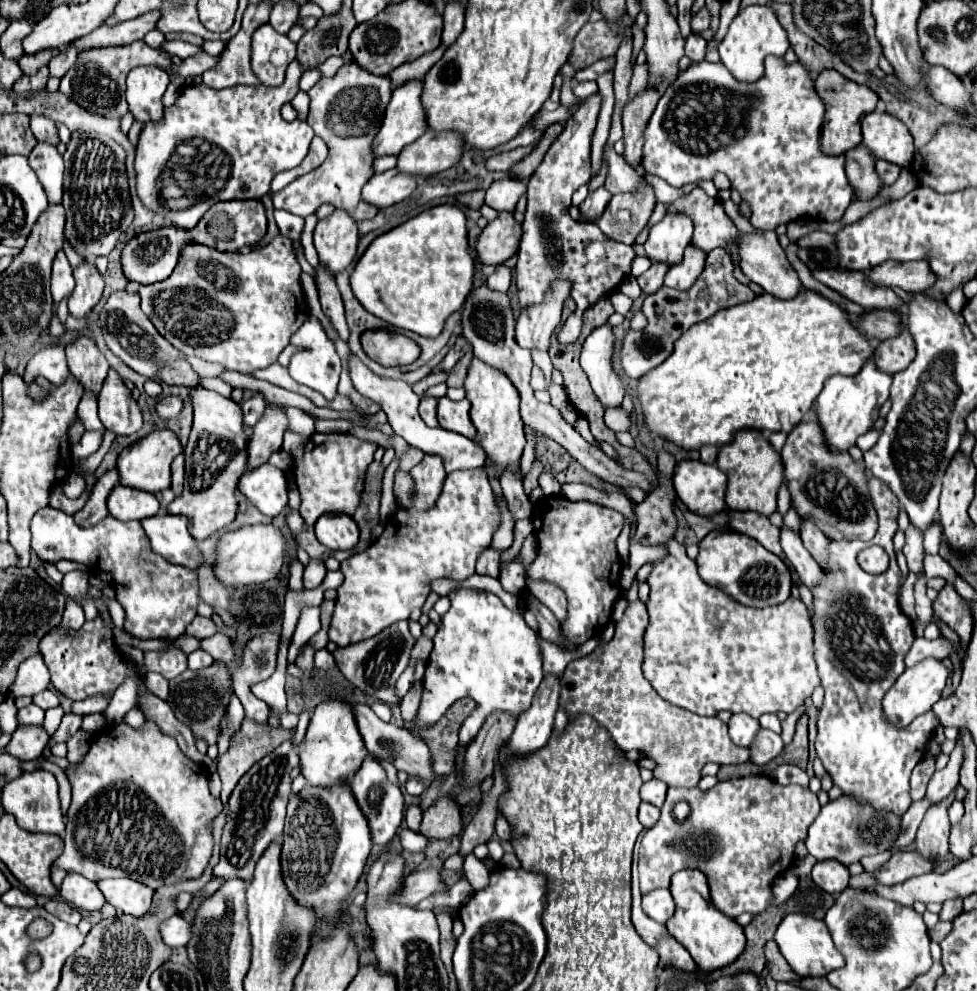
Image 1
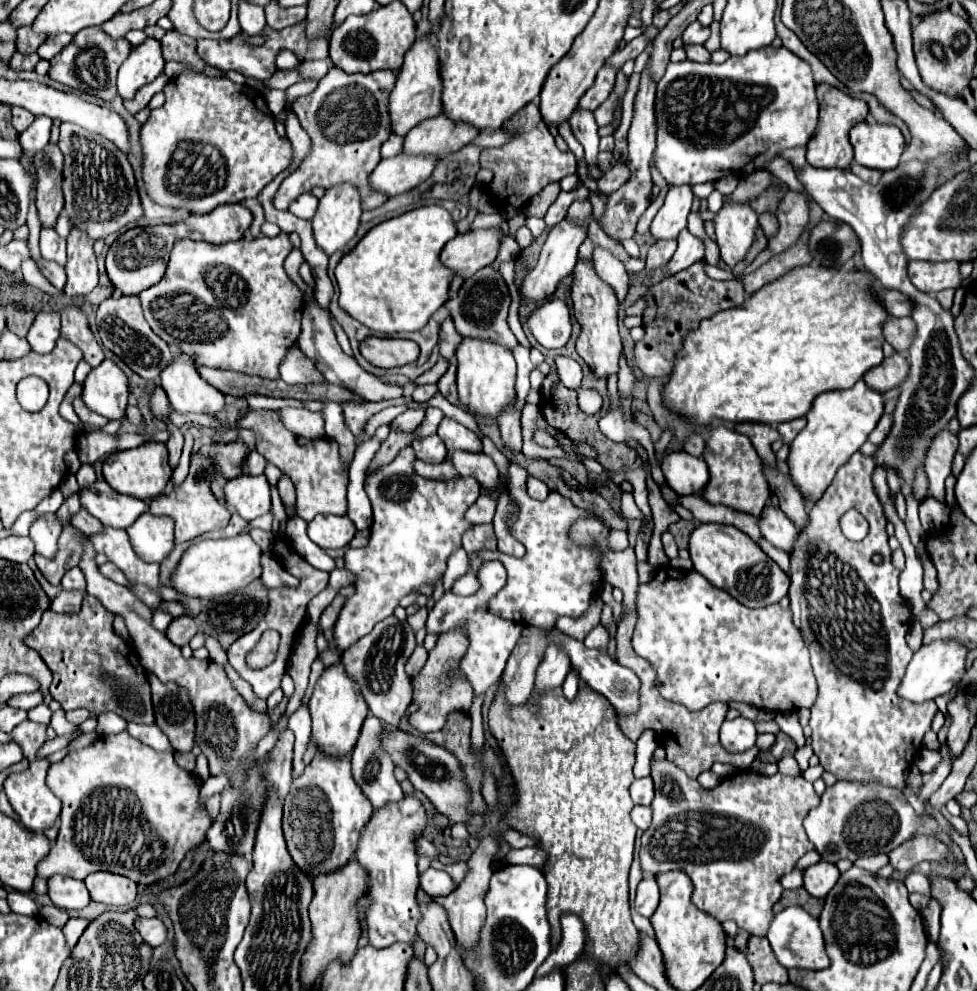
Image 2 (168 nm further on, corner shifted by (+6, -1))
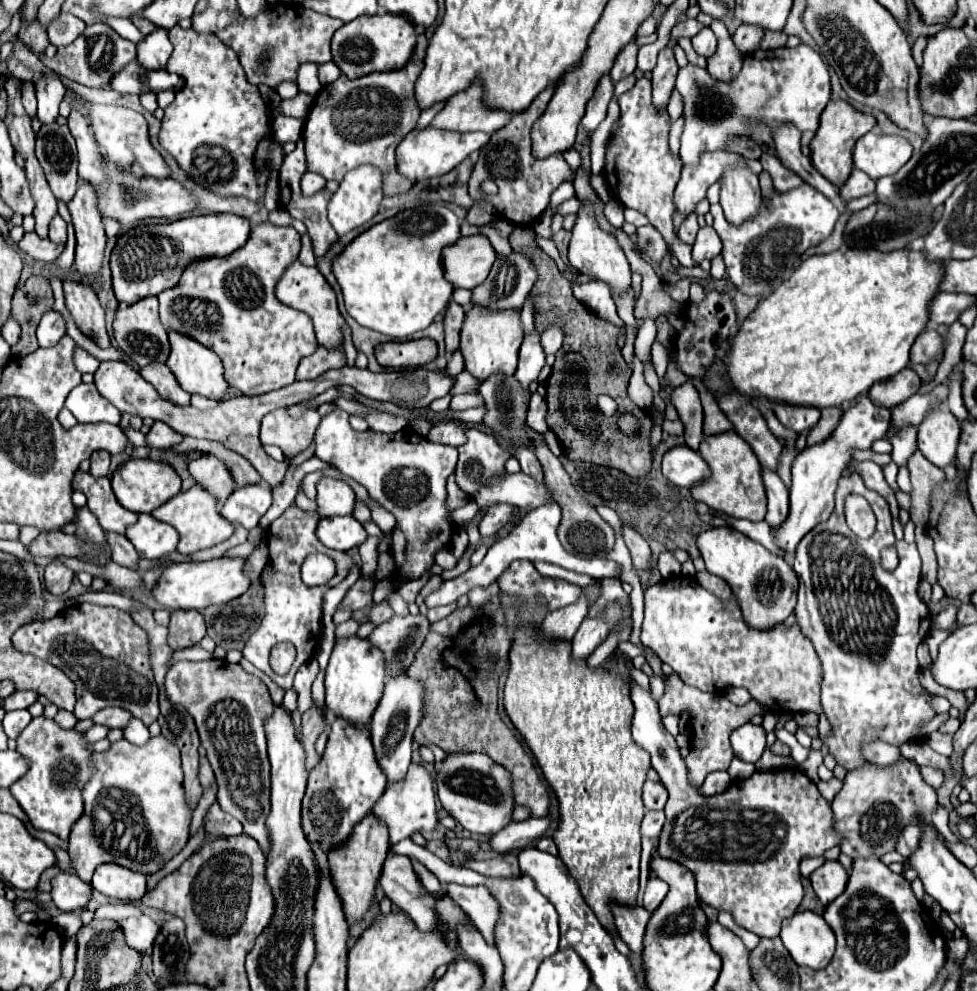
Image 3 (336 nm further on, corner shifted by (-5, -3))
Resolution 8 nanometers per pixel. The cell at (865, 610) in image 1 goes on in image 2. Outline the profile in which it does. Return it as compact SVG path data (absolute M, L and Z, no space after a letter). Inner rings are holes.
M852 455L844 463L832 485L826 489L822 499L810 511L808 527L798 535L794 551L790 555L790 609L794 613L794 625L802 631L804 643L810 651L812 669L818 681L818 699L812 707L810 727L812 727L812 747L820 759L824 771L832 773L838 781L878 781L884 787L906 789L906 769L916 759L922 737L930 731L932 719L938 713L934 701L922 705L908 703L896 695L896 689L904 677L906 665L912 659L912 649L906 643L906 633L912 623L912 613L898 591L900 571L890 563L890 547L886 533L886 515L880 497L874 491L872 473L876 465L872 457ZM858 509L870 523L870 533L864 541L848 541L840 527L840 511ZM872 555L882 555L882 563L872 563Z

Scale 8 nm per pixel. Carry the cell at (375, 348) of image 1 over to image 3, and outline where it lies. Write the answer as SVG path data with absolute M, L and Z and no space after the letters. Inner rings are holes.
M433 339L389 341L375 349L375 357L383 367L421 367L437 357L437 343Z

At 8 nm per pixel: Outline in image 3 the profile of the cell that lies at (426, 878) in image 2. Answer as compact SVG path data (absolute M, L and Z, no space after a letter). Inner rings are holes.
M449 883L445 885L445 891L451 895L451 899L471 917L473 925L495 945L495 921L499 921L499 901L495 901L487 887L465 887Z

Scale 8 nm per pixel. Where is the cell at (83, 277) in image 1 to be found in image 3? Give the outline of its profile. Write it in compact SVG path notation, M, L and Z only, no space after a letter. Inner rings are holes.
M79 179L79 189L75 197L67 203L67 207L77 235L75 267L79 269L81 275L99 273L107 237L93 185L87 185L83 179Z

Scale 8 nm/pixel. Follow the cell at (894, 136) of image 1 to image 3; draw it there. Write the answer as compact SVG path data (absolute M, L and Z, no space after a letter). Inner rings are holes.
M863 135L853 149L853 165L867 173L873 181L895 175L913 153L907 139L899 135Z

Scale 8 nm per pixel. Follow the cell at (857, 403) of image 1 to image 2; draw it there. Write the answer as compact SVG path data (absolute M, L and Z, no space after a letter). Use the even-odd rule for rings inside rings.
M862 379L852 389L838 389L820 393L808 415L806 427L798 433L798 437L790 445L788 467L790 477L798 491L804 495L806 503L816 503L822 493L832 483L836 469L844 465L868 439L872 429L876 427L878 419L884 411L884 399L878 391L870 389Z

